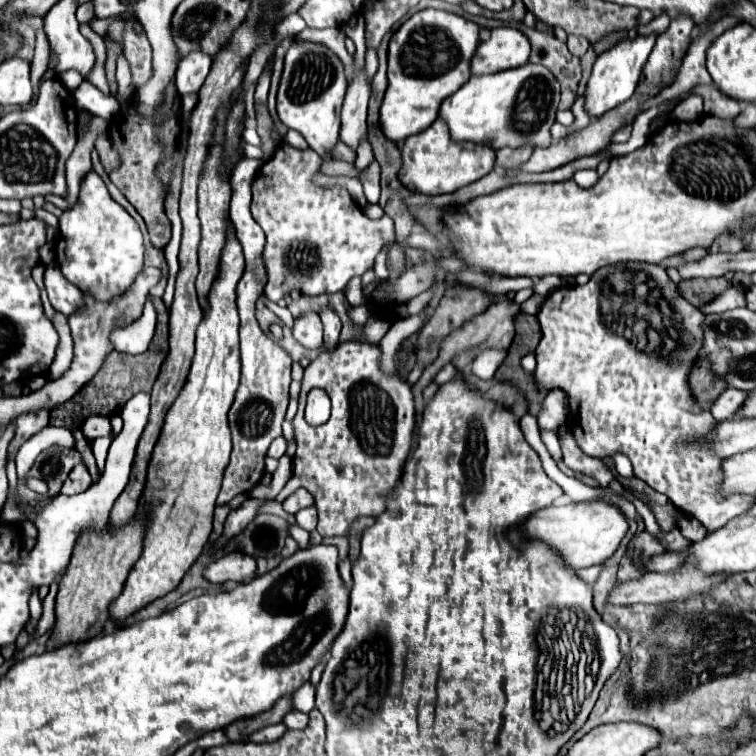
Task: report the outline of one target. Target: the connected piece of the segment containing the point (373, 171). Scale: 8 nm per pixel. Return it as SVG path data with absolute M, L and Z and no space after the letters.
M372 162L364 174L362 174L362 184L364 184L364 194L368 198L368 202L378 202L380 198L380 178L378 178L378 164Z

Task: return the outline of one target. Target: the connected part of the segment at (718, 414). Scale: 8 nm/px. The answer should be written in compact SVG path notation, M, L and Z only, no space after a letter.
M726 388L712 404L710 412L712 416L722 422L722 420L728 420L730 414L734 414L734 410L738 410L738 406L742 406L742 402L746 400L746 392L742 390L734 390L734 388Z

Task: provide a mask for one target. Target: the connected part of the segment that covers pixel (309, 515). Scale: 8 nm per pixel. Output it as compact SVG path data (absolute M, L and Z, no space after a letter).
M310 506L310 508L306 508L306 510L300 510L300 512L296 514L296 524L298 524L300 528L308 530L308 532L316 530L316 522L318 522L318 514L316 514L314 506Z

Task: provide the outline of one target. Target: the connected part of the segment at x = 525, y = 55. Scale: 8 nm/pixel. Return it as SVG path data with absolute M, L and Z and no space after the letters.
M512 26L492 30L490 40L476 50L472 70L474 74L494 74L508 68L518 68L530 58L530 40Z

